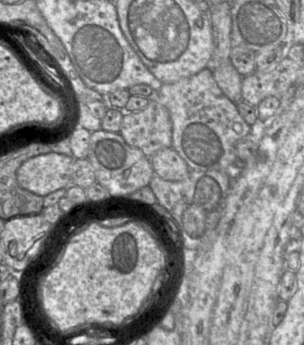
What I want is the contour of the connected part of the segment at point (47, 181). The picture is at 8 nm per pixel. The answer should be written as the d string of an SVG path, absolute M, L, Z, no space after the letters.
M56 152L41 154L24 161L17 170L19 185L39 196L46 196L72 184L72 155Z

